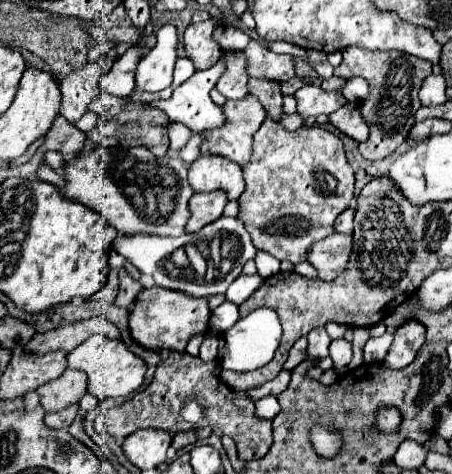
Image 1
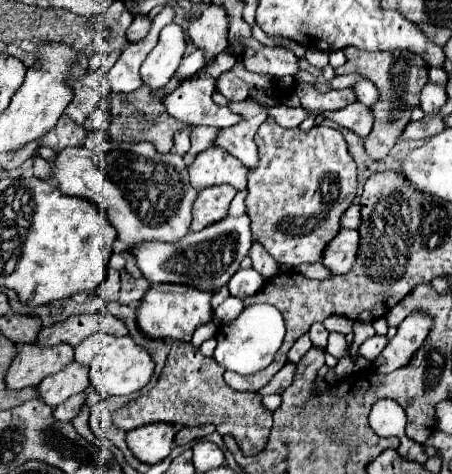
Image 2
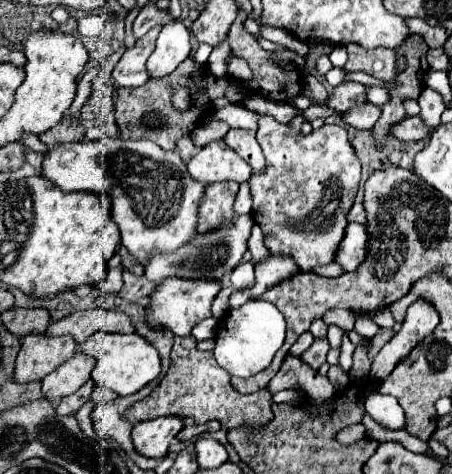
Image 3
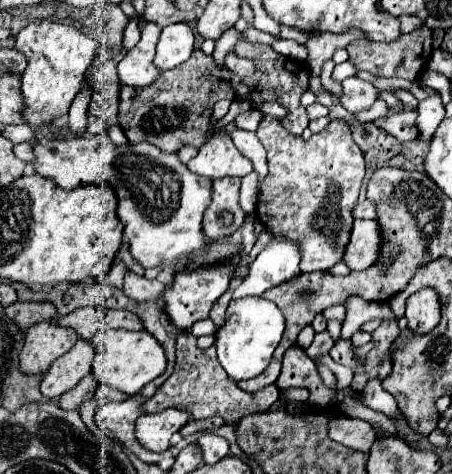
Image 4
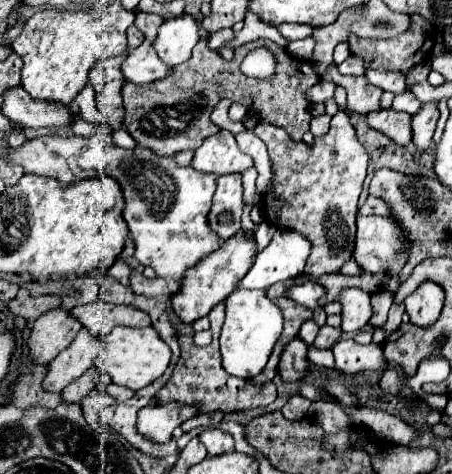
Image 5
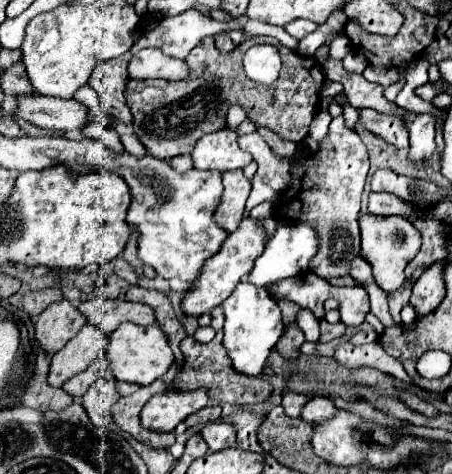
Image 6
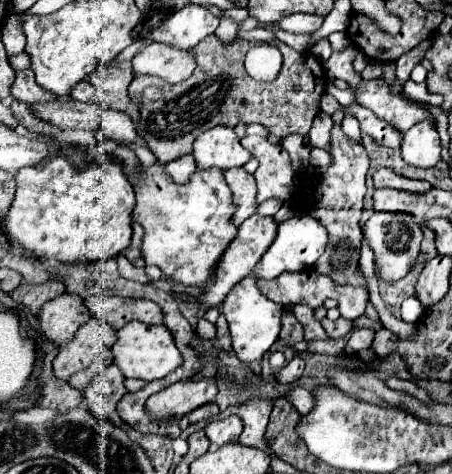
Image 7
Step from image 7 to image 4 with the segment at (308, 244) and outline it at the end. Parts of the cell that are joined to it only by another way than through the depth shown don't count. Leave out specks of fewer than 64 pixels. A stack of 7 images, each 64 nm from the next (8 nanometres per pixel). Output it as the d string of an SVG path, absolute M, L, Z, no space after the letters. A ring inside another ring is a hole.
M270 240L268 246L252 262L248 278L240 282L232 298L238 300L246 296L262 296L268 288L274 288L276 284L298 276L298 264L300 252L296 244L290 244L290 240Z

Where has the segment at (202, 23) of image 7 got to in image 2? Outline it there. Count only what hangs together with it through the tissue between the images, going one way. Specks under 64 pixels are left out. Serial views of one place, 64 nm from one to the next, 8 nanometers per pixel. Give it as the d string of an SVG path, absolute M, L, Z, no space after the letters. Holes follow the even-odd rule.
M168 24L160 32L160 40L140 66L142 84L148 88L164 88L176 72L186 50L184 32L178 24Z

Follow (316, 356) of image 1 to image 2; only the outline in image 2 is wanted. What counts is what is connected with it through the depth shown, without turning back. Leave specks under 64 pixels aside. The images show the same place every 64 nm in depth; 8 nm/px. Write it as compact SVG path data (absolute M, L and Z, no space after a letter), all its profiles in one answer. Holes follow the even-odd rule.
M314 324L314 326L310 328L308 336L310 336L310 340L312 340L312 346L314 346L314 348L320 348L320 350L324 350L324 348L326 348L328 330L324 328L324 324Z

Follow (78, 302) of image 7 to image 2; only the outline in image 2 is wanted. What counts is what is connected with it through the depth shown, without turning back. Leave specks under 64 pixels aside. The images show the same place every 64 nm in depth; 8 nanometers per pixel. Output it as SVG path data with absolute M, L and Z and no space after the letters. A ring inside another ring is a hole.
M22 344L16 358L12 360L4 382L8 390L22 390L22 388L30 388L30 386L38 386L46 376L52 376L56 372L60 372L62 368L66 368L72 362L72 346L66 344L56 344L52 348L40 348L38 344Z

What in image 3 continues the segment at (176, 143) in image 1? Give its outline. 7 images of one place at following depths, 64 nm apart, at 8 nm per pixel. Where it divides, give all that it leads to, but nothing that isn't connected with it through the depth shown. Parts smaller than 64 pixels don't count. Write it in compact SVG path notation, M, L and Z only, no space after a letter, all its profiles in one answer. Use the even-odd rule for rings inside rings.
M184 136L184 138L180 138L176 146L178 146L178 154L182 156L182 160L184 160L184 162L188 162L188 160L196 154L196 146L194 146L194 144L192 144L192 140L190 140L190 138L186 138L186 136Z

